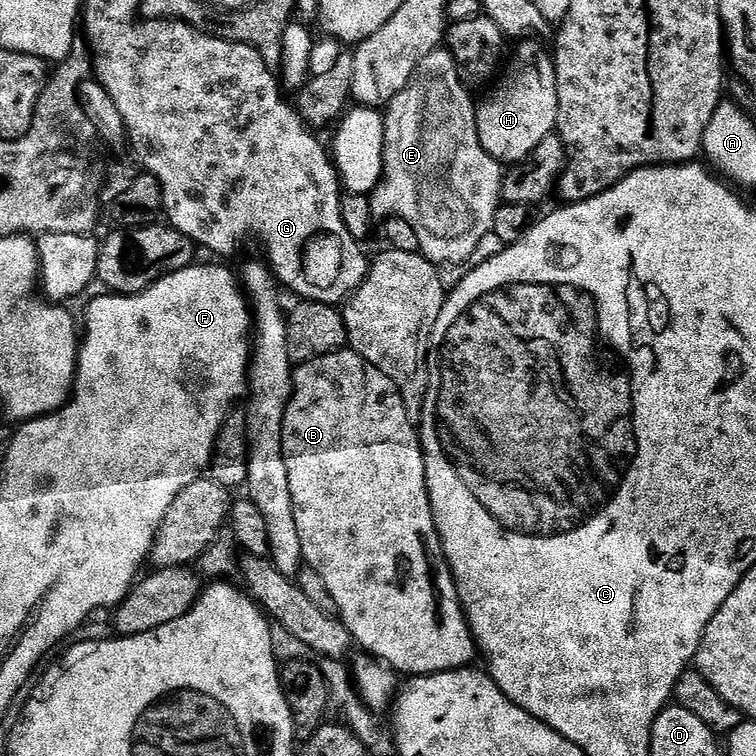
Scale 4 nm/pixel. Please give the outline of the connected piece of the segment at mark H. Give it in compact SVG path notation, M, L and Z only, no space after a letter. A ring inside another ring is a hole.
M524 38L517 43L520 45L516 48L516 57L507 61L504 77L502 72L474 108L481 146L494 159L508 166L515 166L527 158L538 142L542 142L542 138L550 135L556 127L556 115L560 109L556 62L549 49L547 52L539 42L536 38Z

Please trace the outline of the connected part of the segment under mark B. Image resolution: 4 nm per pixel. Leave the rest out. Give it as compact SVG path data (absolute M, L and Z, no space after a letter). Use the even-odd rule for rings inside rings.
M341 350L338 352L328 352L324 356L314 356L305 359L303 362L297 363L294 368L294 379L292 382L292 395L289 398L288 404L284 410L284 422L281 426L282 432L282 450L284 451L286 471L290 480L290 495L293 498L294 519L298 526L298 537L301 543L301 554L303 563L309 568L318 570L318 574L322 574L322 582L326 582L326 587L329 588L331 596L336 603L336 610L340 620L347 626L352 635L353 641L357 645L360 644L367 655L385 663L389 668L397 673L413 676L429 676L432 672L453 672L456 668L467 668L473 663L472 659L477 659L478 649L476 639L472 637L472 631L468 628L468 621L464 619L464 607L460 605L460 595L456 589L456 580L452 576L452 569L448 566L448 561L444 559L444 547L440 544L440 538L436 535L436 523L432 517L432 503L428 497L428 483L426 482L426 466L424 465L424 450L420 446L420 438L418 435L417 425L408 416L408 411L404 405L404 399L400 391L396 389L396 384L389 376L382 374L382 370L378 370L372 364L365 362L358 353L351 350Z

